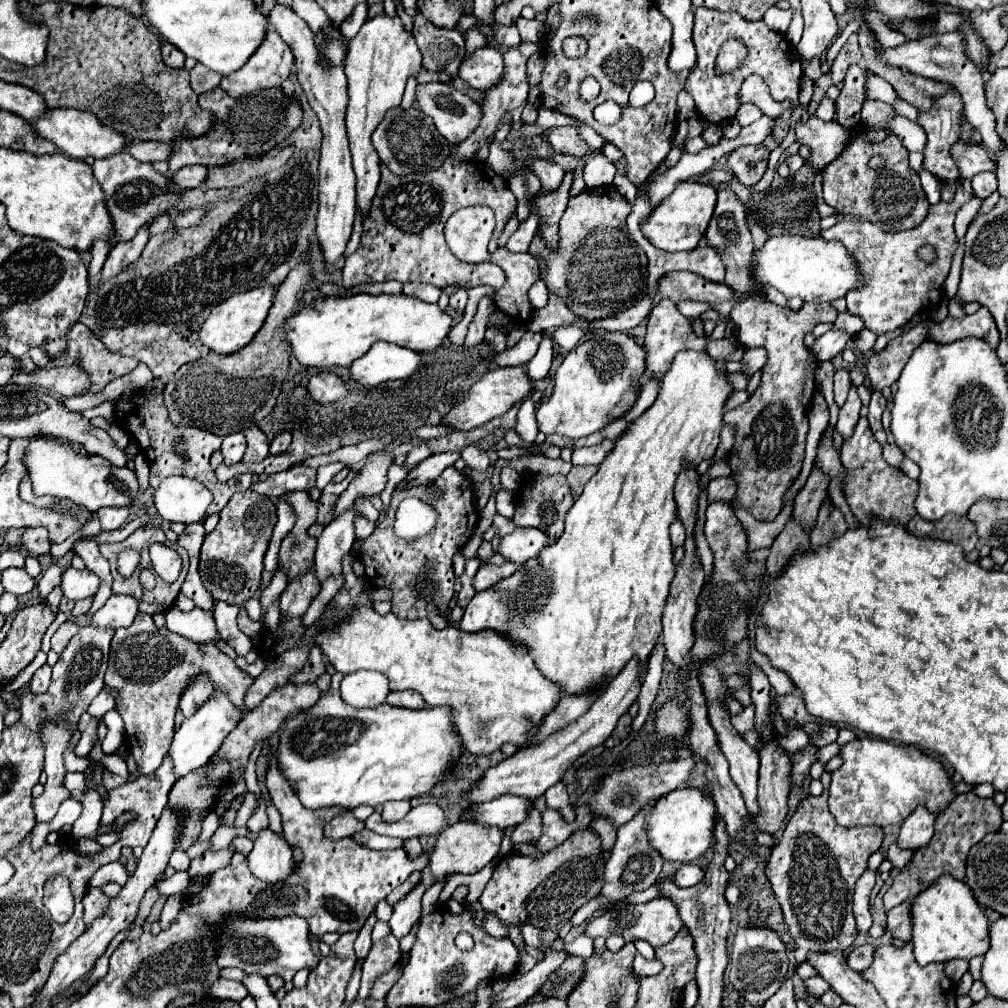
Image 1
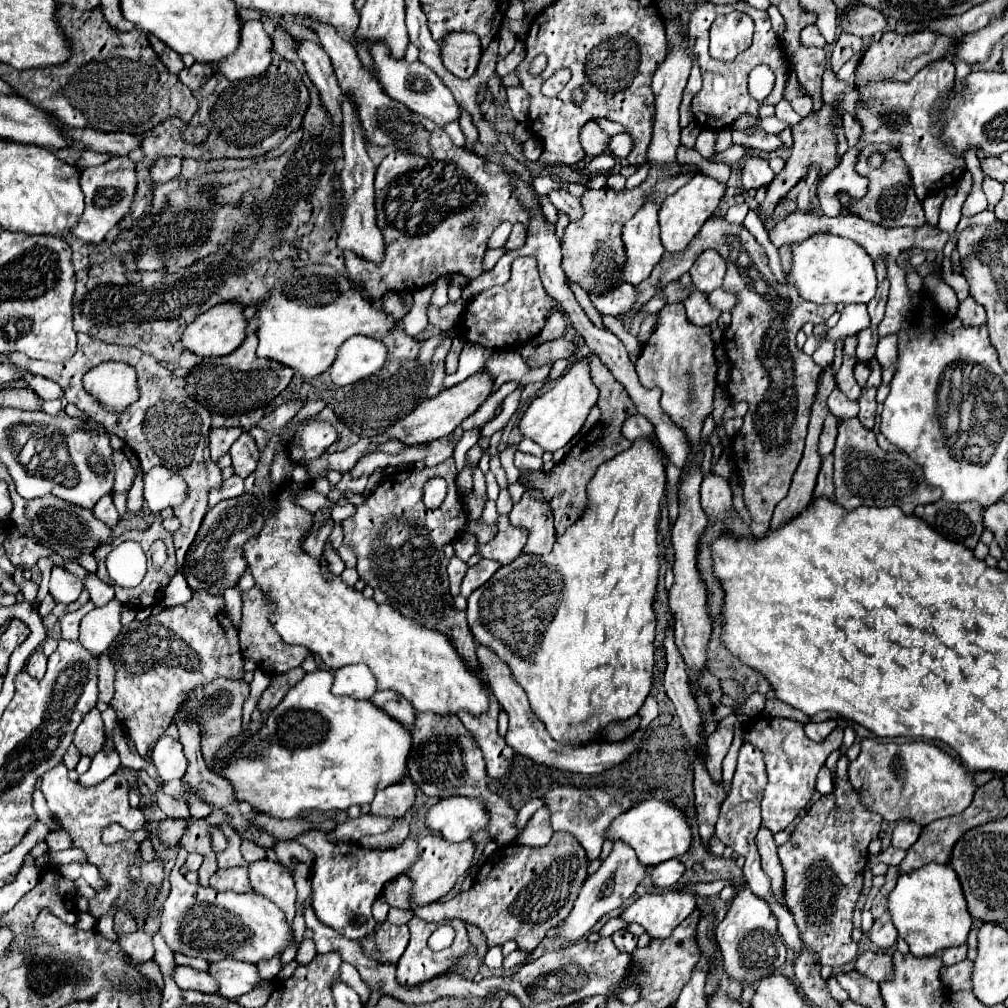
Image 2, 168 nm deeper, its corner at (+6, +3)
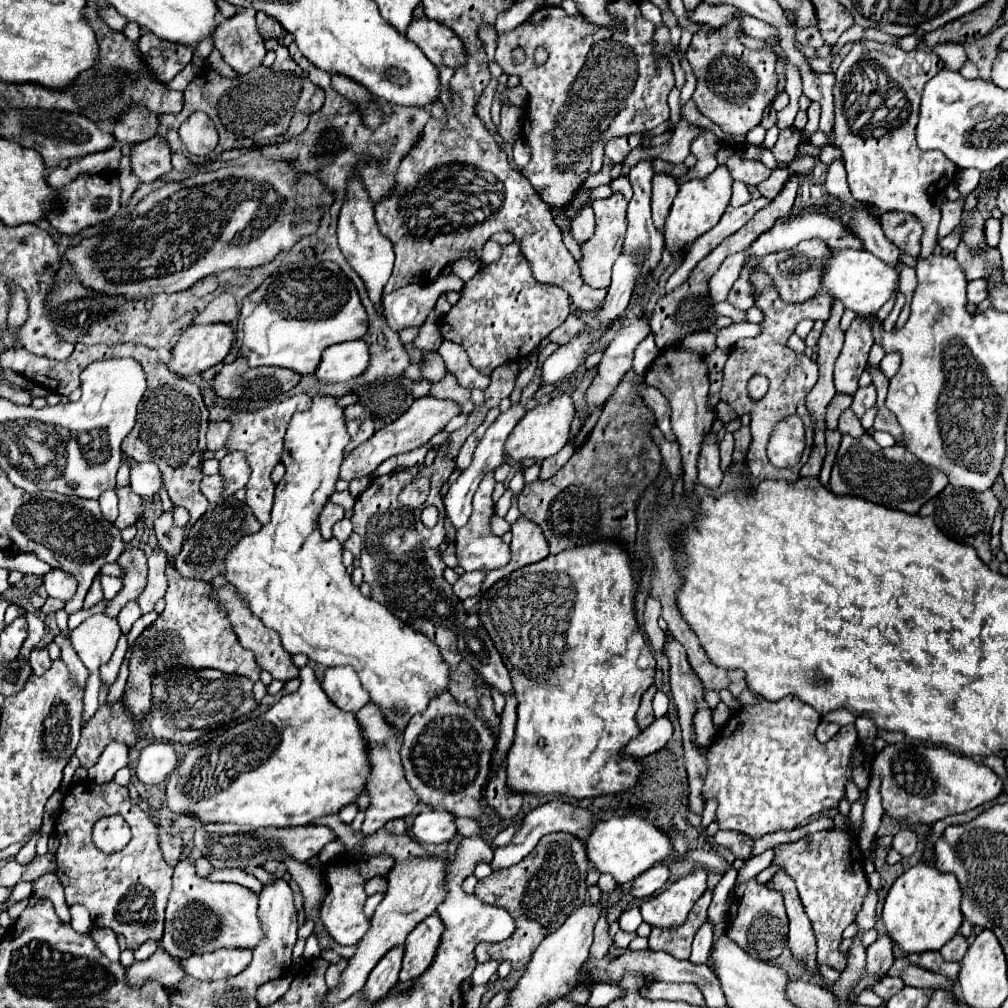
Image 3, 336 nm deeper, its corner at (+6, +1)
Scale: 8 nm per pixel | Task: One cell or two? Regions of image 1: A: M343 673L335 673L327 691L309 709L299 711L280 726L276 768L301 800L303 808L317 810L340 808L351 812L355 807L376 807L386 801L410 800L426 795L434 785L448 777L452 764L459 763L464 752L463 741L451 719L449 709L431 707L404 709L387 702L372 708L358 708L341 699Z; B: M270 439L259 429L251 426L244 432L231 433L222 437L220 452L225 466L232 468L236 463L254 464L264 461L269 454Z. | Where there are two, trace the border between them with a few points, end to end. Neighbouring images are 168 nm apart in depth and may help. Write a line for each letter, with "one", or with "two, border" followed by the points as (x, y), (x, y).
A: one
B: two, border (244, 432), (246, 448), (240, 458), (241, 461)

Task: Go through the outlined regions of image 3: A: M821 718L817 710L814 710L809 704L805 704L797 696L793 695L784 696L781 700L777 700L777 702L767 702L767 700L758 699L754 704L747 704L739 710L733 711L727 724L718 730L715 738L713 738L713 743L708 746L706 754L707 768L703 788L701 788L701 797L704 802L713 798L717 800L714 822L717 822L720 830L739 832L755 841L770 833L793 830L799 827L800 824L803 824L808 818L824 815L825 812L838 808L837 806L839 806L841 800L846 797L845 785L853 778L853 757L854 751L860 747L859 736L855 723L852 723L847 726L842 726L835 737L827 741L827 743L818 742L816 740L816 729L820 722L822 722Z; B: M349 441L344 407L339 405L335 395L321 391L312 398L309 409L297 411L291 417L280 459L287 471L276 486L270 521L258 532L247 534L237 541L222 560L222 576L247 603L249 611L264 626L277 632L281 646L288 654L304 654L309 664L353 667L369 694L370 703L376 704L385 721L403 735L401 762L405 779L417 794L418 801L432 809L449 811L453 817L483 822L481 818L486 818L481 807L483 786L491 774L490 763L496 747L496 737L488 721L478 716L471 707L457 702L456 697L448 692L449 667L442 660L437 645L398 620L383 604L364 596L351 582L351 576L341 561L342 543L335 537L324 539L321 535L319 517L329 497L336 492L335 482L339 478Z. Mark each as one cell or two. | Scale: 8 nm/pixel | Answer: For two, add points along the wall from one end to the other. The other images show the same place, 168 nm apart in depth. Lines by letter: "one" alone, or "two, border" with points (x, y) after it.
A: one
B: two, border (446, 689), (433, 697), (424, 710), (416, 713), (401, 732)

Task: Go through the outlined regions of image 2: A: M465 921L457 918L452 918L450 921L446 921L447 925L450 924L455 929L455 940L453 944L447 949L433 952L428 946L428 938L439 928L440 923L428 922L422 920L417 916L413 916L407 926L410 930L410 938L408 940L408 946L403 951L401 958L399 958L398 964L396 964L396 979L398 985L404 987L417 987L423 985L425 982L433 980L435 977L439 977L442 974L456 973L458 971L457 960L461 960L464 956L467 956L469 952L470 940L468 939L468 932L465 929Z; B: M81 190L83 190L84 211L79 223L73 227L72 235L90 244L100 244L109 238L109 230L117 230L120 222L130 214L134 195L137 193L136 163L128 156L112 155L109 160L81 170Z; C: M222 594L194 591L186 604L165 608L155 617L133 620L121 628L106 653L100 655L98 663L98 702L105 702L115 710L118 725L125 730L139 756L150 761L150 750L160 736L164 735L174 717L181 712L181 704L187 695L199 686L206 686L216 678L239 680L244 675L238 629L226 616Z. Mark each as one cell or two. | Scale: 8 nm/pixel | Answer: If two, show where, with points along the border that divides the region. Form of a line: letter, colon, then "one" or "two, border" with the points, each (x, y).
A: one
B: one
C: two, border (107, 653), (115, 671), (113, 695), (108, 704)

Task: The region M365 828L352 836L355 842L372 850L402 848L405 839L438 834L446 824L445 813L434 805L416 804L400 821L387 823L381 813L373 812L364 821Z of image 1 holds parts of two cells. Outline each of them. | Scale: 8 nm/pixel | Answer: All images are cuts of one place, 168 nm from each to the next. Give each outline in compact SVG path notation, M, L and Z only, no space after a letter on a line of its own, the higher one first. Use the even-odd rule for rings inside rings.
M428 803L413 805L400 821L387 823L383 821L381 813L373 812L364 822L365 828L371 832L405 840L438 834L444 828L446 818L438 805Z
M367 828L354 833L352 838L355 842L359 843L359 845L363 845L372 850L393 850L402 848L404 844L404 840L391 836L378 835Z

